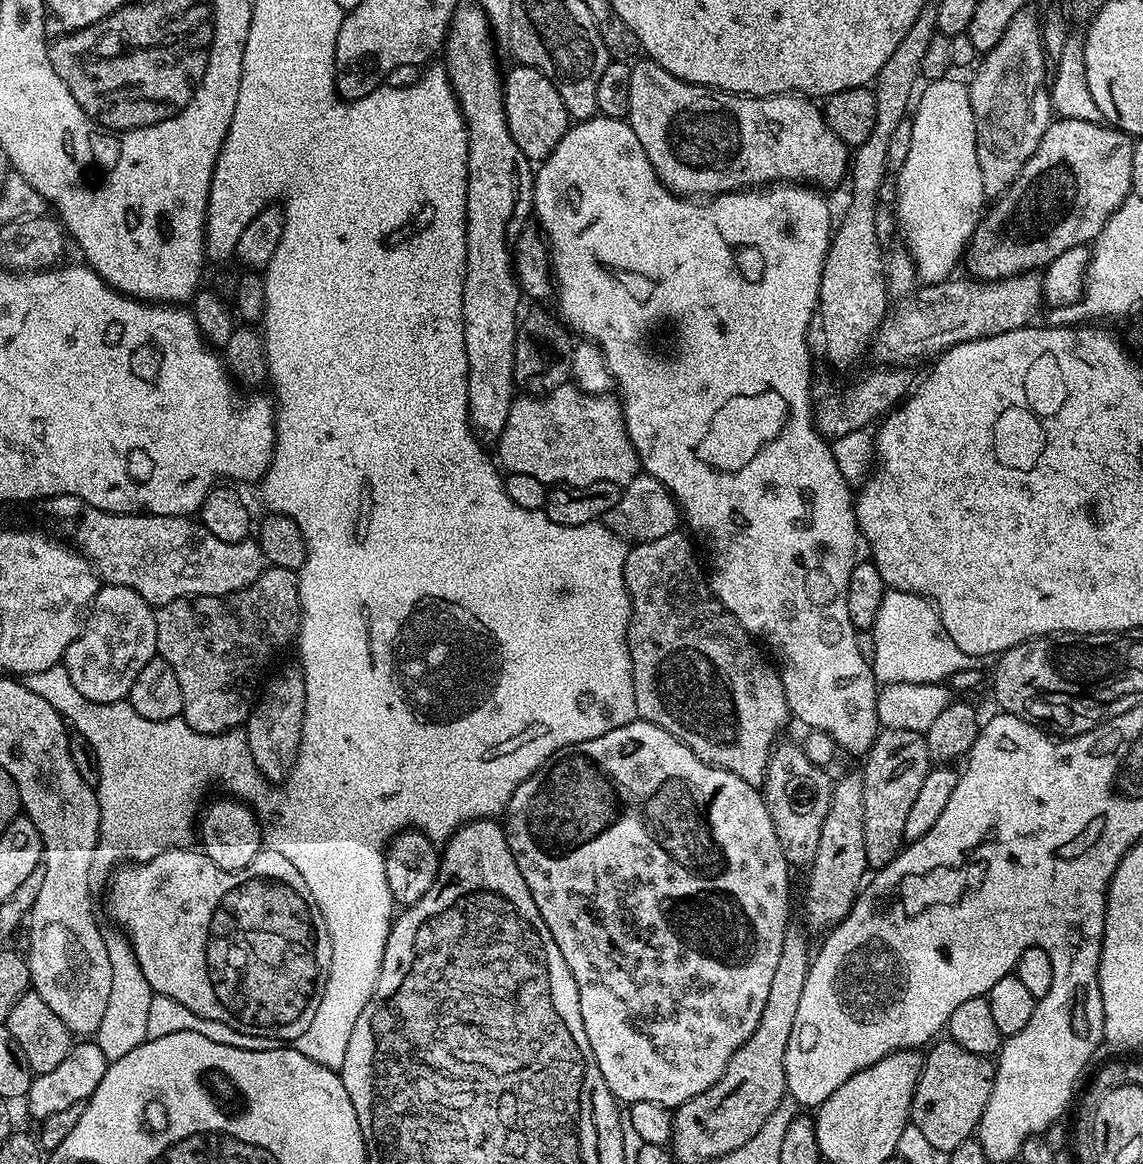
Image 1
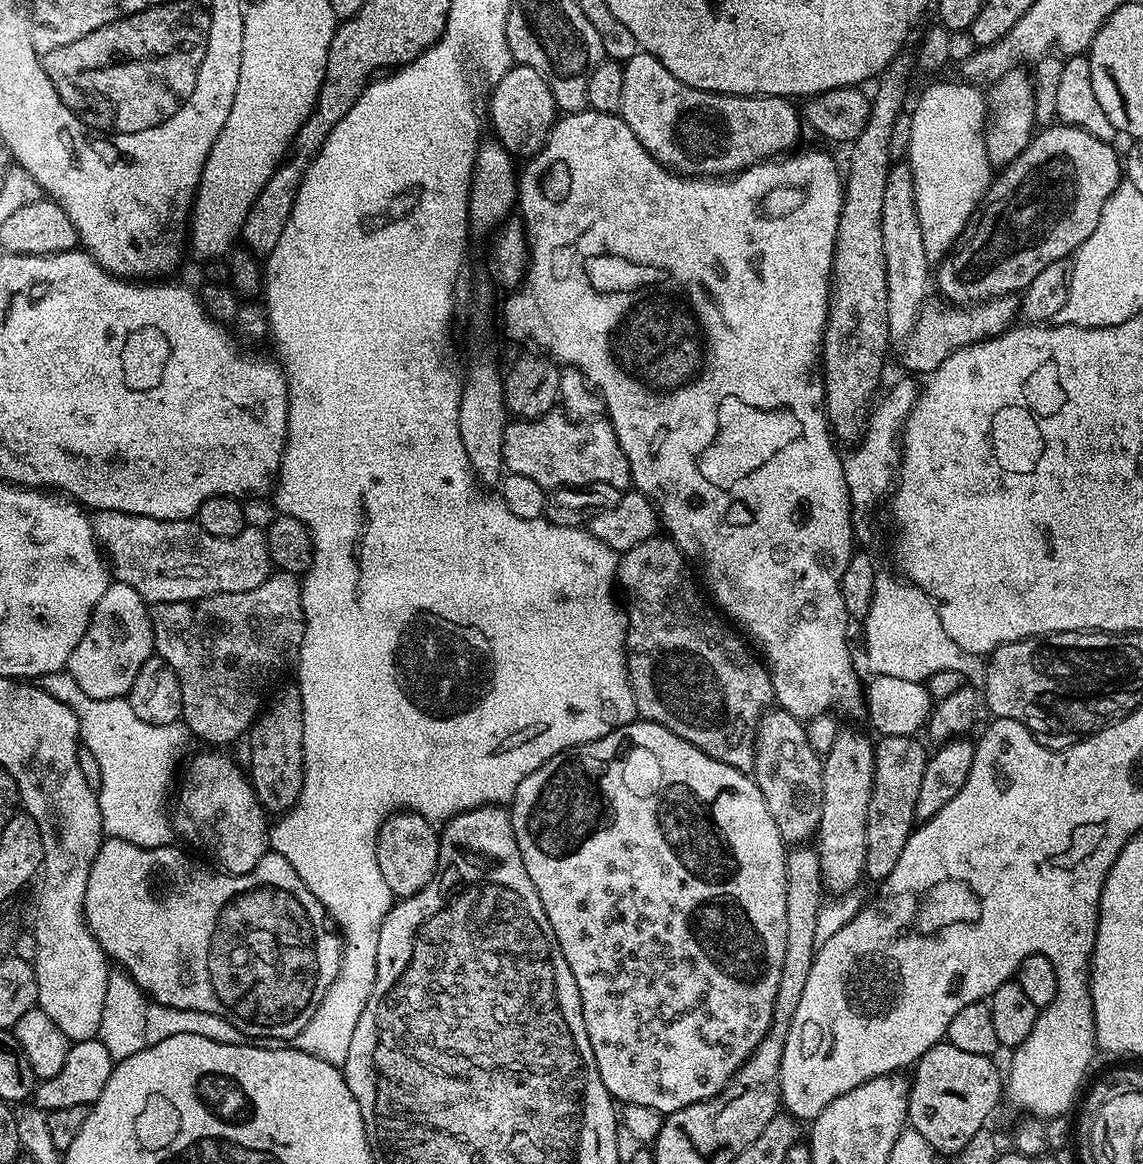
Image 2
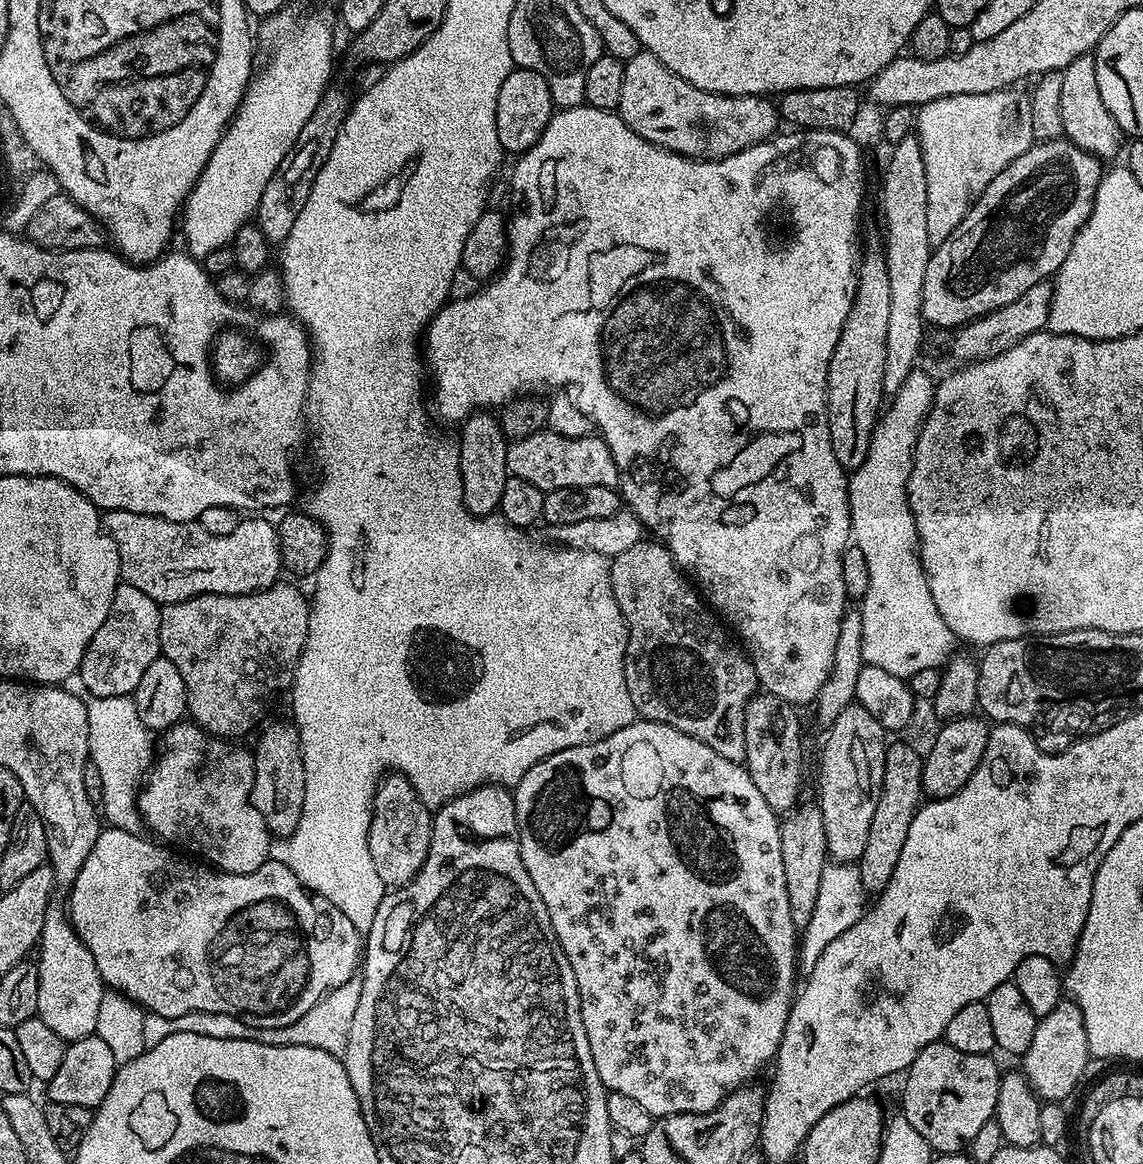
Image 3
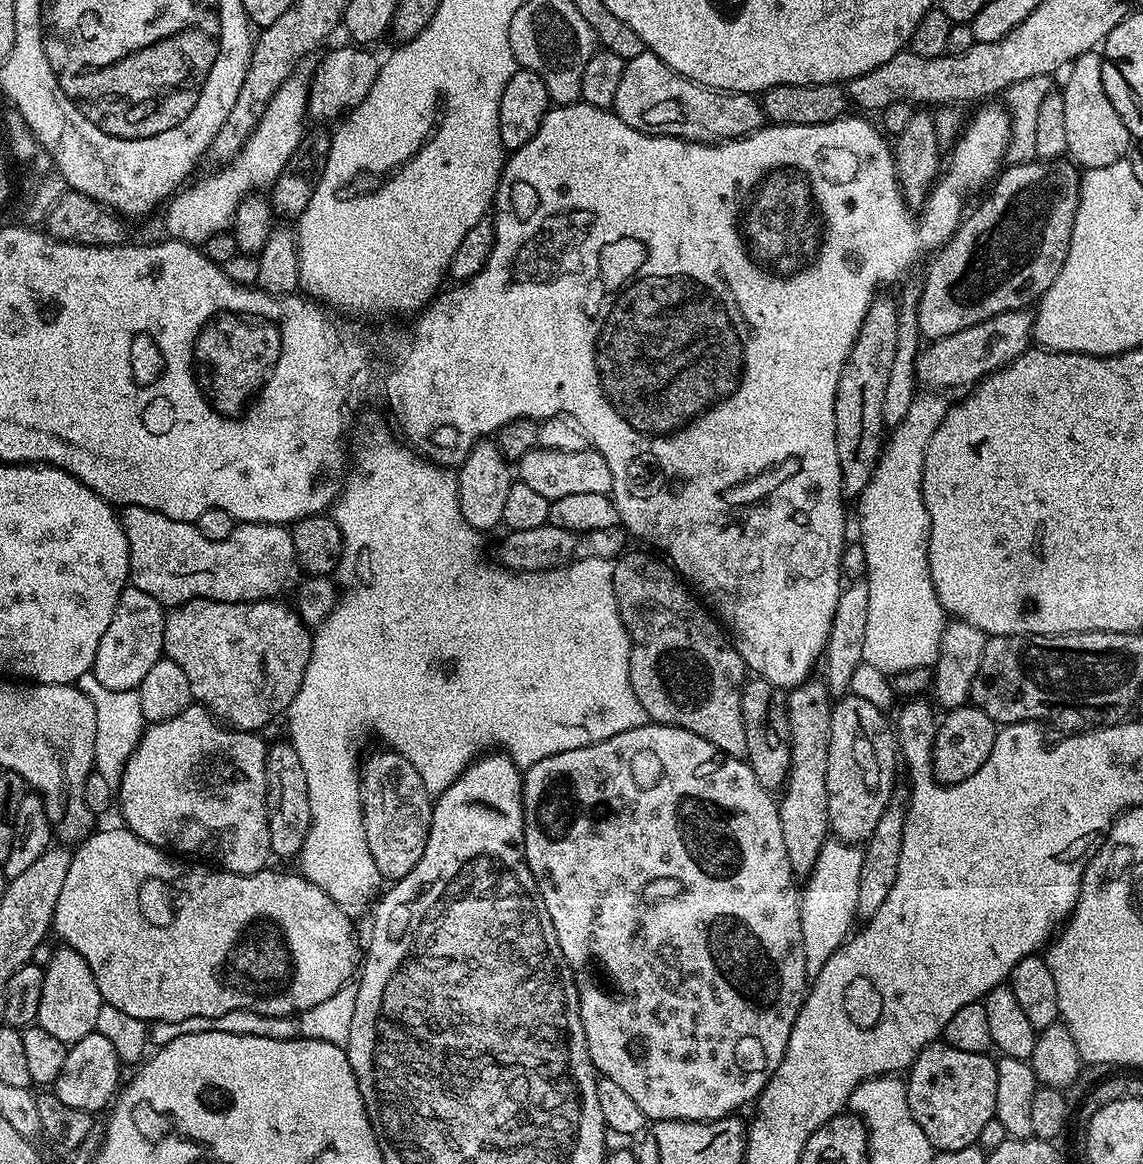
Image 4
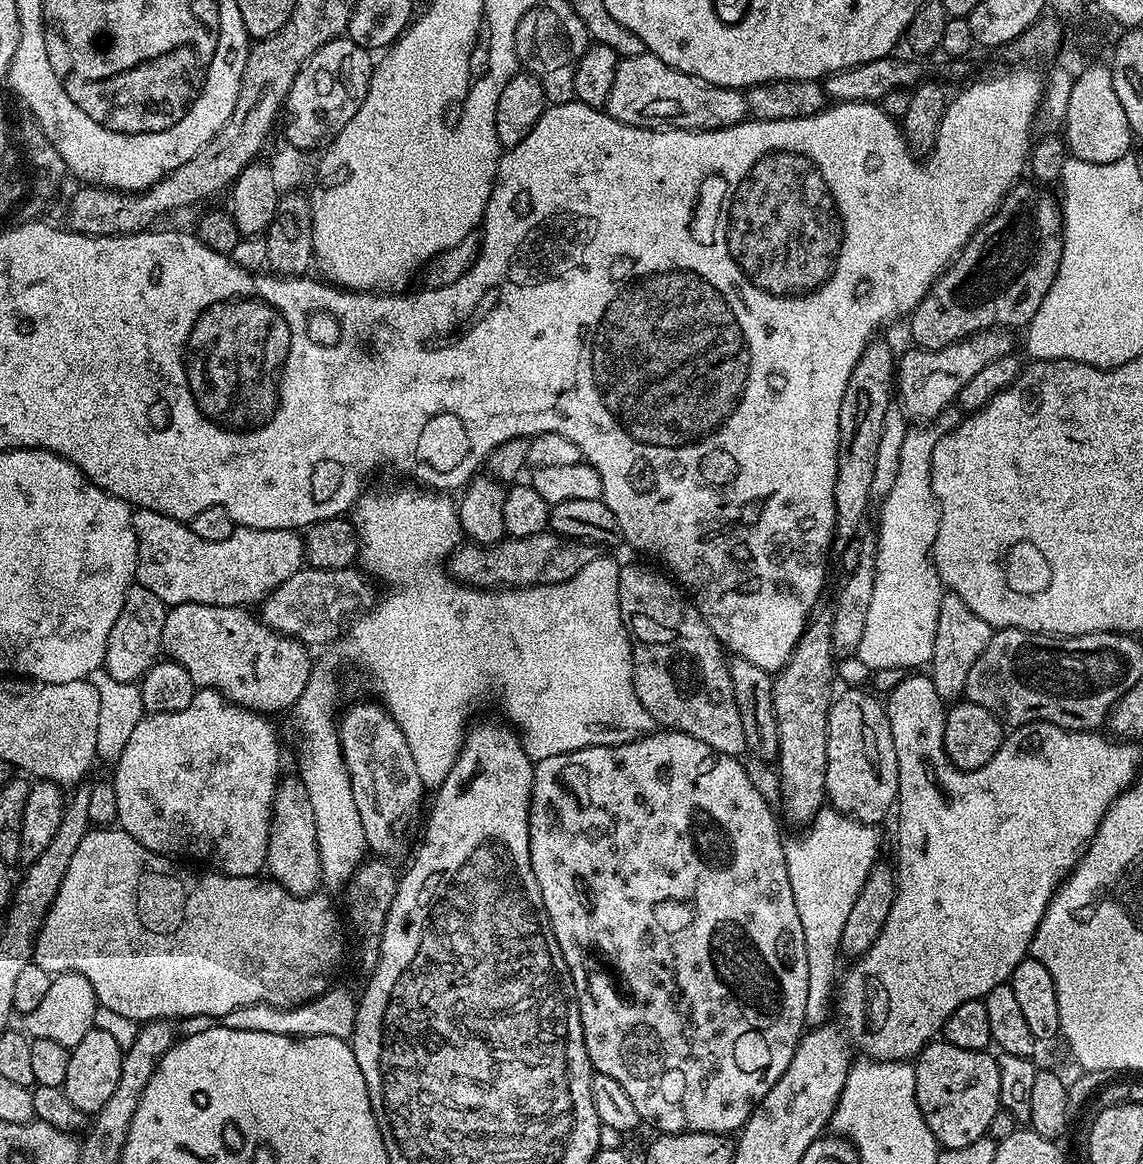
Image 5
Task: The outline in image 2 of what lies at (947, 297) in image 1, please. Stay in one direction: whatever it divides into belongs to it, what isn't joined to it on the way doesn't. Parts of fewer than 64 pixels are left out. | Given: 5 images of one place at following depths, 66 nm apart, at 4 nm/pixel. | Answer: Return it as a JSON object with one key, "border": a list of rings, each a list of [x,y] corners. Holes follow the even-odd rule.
{"border":[[[1015,295],[999,296],[987,302],[957,306],[947,302],[940,304],[925,303],[916,317],[914,330],[902,342],[900,360],[912,372],[931,374],[950,354],[960,348],[988,340],[991,336],[1001,336],[1004,331],[1013,327],[1018,316],[1018,300]]]}

